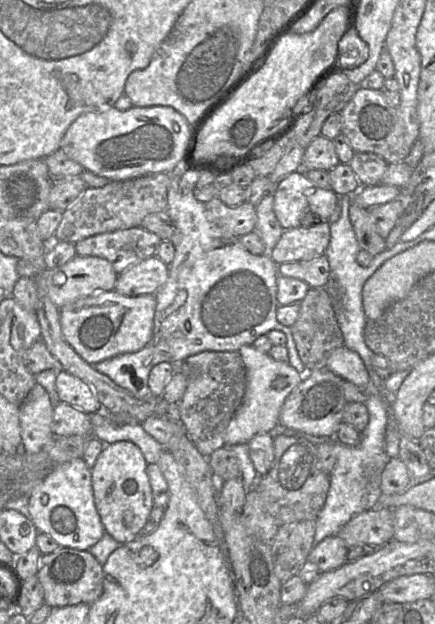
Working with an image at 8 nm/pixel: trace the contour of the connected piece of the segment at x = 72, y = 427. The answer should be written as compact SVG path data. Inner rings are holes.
M64 402L54 404L51 429L55 437L73 435L93 437L91 416Z

